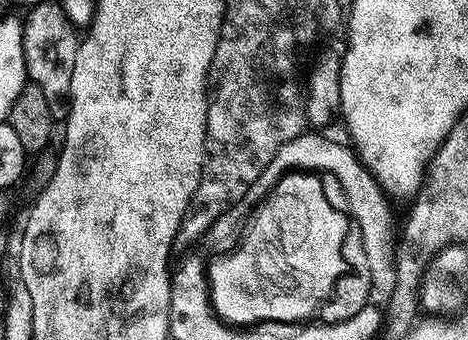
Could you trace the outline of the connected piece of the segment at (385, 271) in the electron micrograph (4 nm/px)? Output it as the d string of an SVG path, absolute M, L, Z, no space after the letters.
M305 132L297 140L293 140L289 144L282 145L277 156L273 156L273 160L265 168L265 172L261 172L261 176L250 185L248 192L245 192L241 200L237 202L227 213L223 213L223 217L231 218L231 222L223 222L221 217L215 221L207 231L205 238L209 240L209 247L214 253L223 253L233 248L237 244L237 240L245 242L245 238L237 236L238 222L242 222L249 214L255 211L255 206L265 204L263 196L273 196L267 194L265 190L273 184L273 180L281 174L283 166L295 166L297 170L317 170L317 168L329 168L333 170L349 196L349 202L353 206L353 212L359 218L359 224L363 228L363 238L365 238L365 248L367 248L367 256L369 256L369 264L371 264L371 291L372 292L390 292L395 286L395 267L393 265L393 234L391 238L391 210L387 207L387 202L383 199L380 183L375 175L363 164L357 157L356 151L350 145L342 146L339 142L334 142L331 138L322 138L322 133Z

